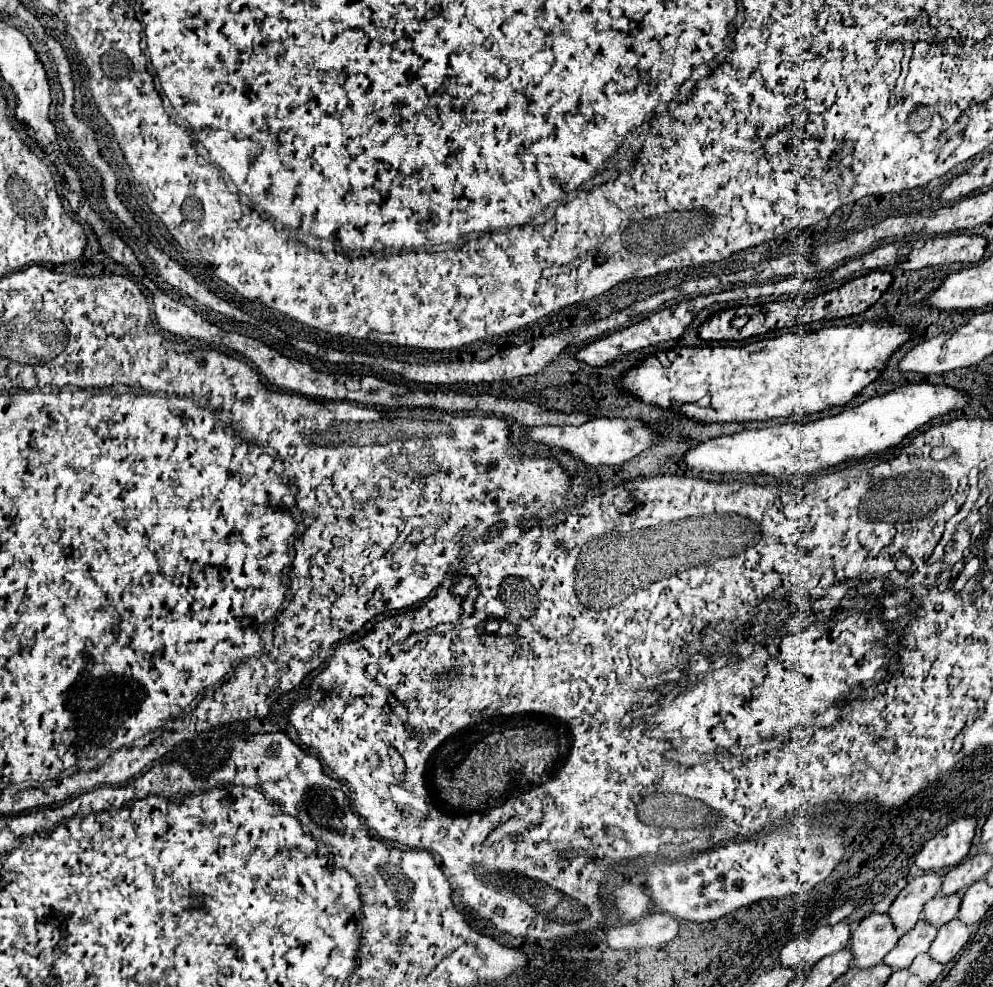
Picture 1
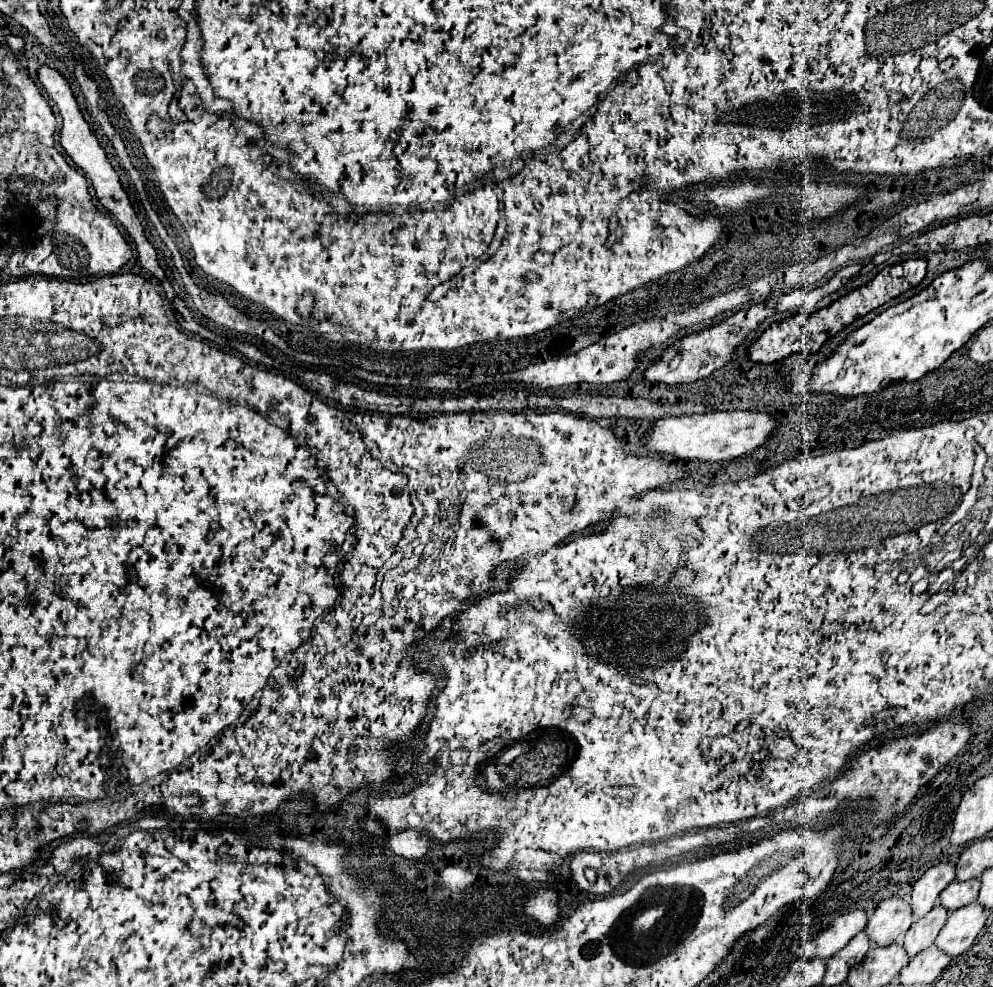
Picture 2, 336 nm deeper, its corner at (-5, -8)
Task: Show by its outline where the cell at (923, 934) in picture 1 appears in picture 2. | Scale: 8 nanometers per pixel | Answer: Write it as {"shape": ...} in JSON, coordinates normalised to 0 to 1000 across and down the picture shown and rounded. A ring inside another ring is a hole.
{"shape":[[[944,917],[932,929],[921,933],[917,937],[917,941],[909,949],[909,959],[911,959],[913,968],[921,970],[921,966],[938,959],[942,949],[950,941],[954,929],[956,929],[956,923],[952,919],[948,919],[948,917]]]}

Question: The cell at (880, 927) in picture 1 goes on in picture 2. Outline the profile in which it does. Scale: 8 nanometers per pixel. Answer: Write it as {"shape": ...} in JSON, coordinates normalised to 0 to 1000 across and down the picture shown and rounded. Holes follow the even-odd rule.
{"shape":[[[897,909],[883,917],[881,925],[877,927],[871,939],[871,945],[881,957],[891,959],[905,953],[917,939],[917,935],[919,935],[917,917],[907,909]]]}

